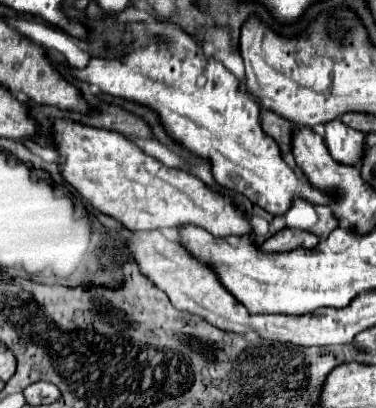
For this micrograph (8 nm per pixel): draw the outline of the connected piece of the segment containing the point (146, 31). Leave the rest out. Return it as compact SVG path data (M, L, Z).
M128 23L126 31L134 37L134 51L130 51L124 59L90 59L86 69L72 71L74 77L98 85L104 93L124 97L154 109L176 141L180 141L194 155L212 161L212 173L222 187L246 195L252 203L260 205L272 215L284 215L290 209L294 197L302 197L312 205L332 205L334 199L330 199L330 195L314 189L306 179L300 179L298 173L282 159L274 139L260 129L258 103L250 101L246 91L240 91L238 79L218 59L206 57L188 33L172 23Z

